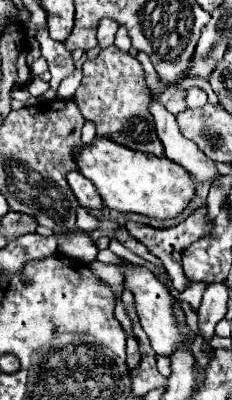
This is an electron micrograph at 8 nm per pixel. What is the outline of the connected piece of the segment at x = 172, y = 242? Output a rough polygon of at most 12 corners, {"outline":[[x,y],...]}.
{"outline":[[206,207],[164,231],[128,221],[130,235],[162,261],[180,293],[190,285],[182,251],[202,235]]}

